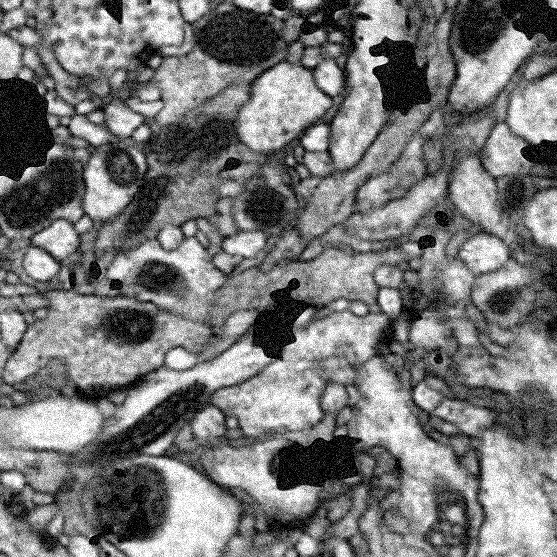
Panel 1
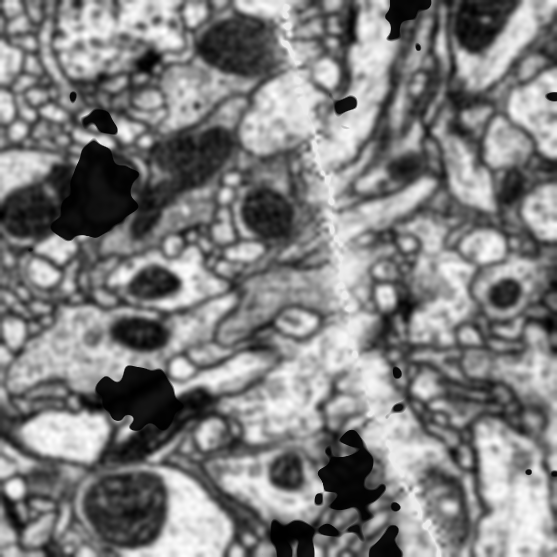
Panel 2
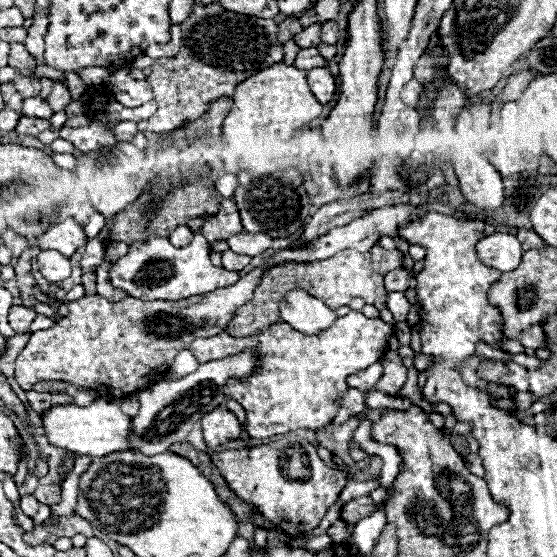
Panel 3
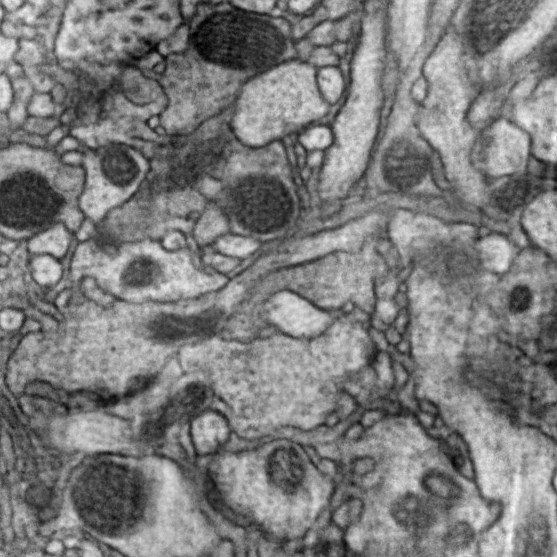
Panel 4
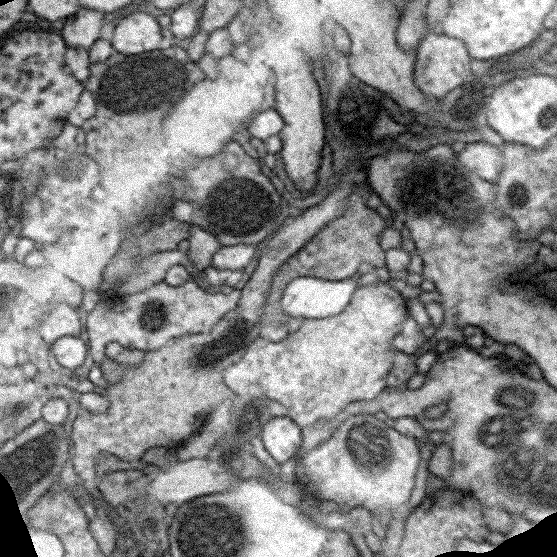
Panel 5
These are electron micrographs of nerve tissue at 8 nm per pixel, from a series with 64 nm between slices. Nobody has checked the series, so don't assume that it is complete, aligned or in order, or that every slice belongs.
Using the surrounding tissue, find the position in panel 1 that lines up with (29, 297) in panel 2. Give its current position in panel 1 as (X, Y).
(27, 290)

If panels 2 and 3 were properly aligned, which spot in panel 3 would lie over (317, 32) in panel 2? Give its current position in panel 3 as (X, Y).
(311, 41)

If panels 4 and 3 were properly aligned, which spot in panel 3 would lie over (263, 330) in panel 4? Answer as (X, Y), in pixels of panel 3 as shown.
(273, 328)

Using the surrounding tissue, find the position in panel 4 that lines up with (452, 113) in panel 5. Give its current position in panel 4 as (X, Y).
(491, 198)

